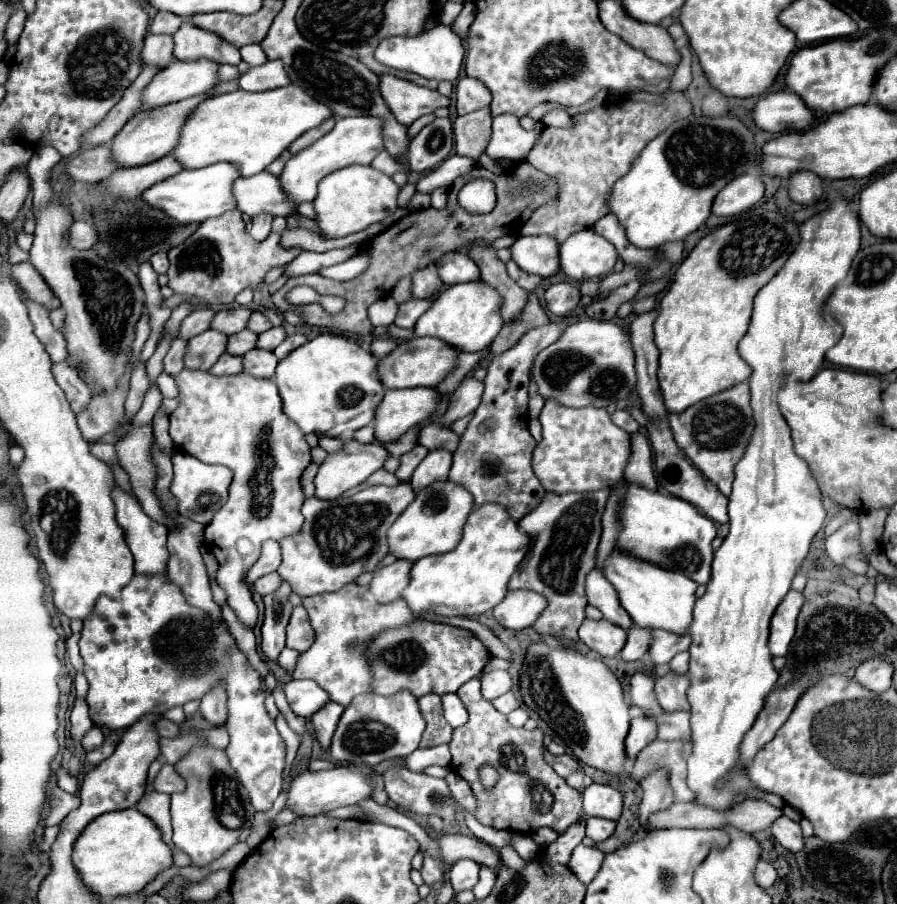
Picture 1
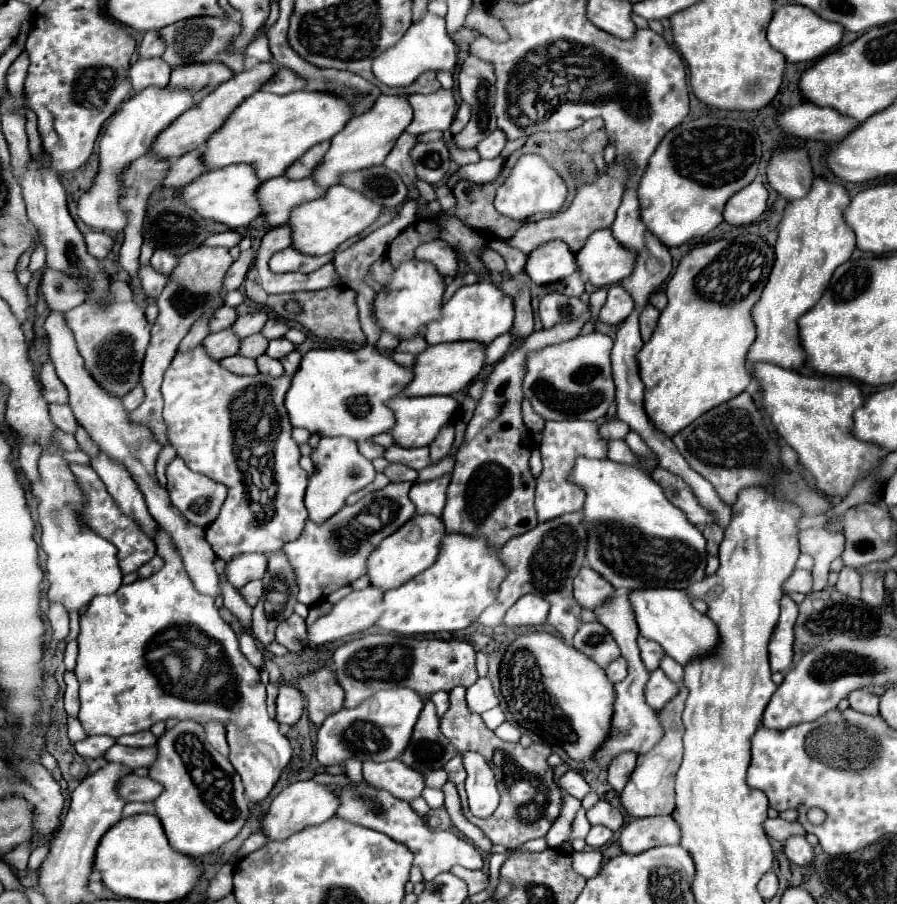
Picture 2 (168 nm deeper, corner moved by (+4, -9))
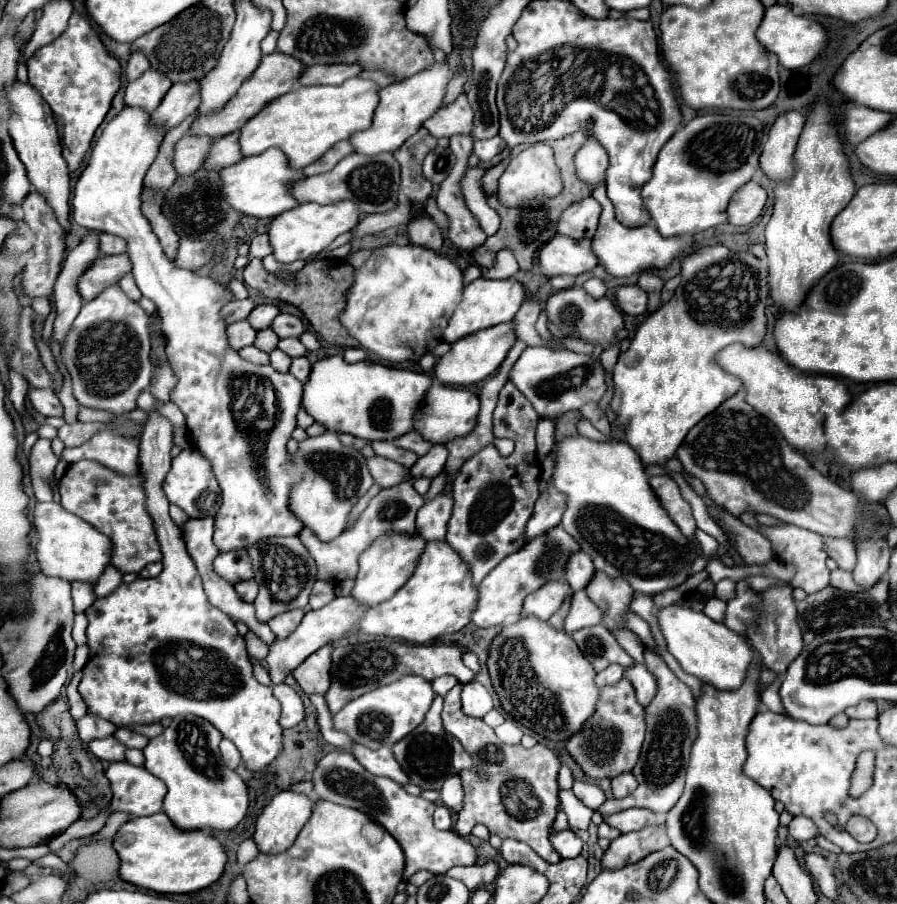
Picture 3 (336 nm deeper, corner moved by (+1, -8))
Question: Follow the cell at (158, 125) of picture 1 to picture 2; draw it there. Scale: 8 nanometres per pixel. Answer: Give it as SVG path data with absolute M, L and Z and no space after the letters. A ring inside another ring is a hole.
M258 62L254 68L232 76L228 82L224 82L216 90L212 90L196 108L190 108L180 118L176 118L168 126L168 130L164 130L156 138L150 152L160 152L160 156L168 156L168 160L174 160L178 156L184 156L186 152L192 152L192 150L200 148L212 136L212 132L222 128L222 124L228 120L228 116L234 112L234 108L238 108L238 104L242 104L248 96L258 92L268 80L274 78L274 74L276 74L276 64L274 62Z

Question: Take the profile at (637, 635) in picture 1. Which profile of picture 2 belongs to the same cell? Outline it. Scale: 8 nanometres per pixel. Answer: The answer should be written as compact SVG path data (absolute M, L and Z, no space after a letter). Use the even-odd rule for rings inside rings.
M624 658L614 660L614 662L606 668L606 676L608 676L608 680L610 680L612 684L624 680L624 676L626 676L626 664L624 664Z

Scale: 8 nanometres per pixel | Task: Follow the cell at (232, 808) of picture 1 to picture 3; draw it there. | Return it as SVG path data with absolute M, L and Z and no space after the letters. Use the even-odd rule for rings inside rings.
M179 715L171 721L171 725L155 739L149 741L149 745L143 749L145 753L145 769L159 777L167 785L167 795L163 799L163 813L171 819L171 823L181 831L231 831L239 825L239 821L247 813L247 785L245 781L227 767L219 753L219 741L223 735L207 721L195 717L195 715Z

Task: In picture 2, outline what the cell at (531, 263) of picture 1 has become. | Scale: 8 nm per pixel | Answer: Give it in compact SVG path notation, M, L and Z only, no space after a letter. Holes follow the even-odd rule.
M560 240L542 244L528 256L526 262L526 274L536 284L552 284L574 272L578 272L576 256Z

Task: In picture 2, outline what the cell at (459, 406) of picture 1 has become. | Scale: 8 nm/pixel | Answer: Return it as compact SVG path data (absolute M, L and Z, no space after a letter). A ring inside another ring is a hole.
M448 424L442 428L440 436L436 436L436 440L430 444L430 462L438 464L444 456L448 456L452 442L454 442L454 426Z

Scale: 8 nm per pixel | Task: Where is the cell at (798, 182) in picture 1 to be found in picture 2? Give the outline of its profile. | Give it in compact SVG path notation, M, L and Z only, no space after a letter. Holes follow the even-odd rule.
M776 148L768 162L766 176L768 184L786 200L806 196L814 178L808 152L804 148Z

